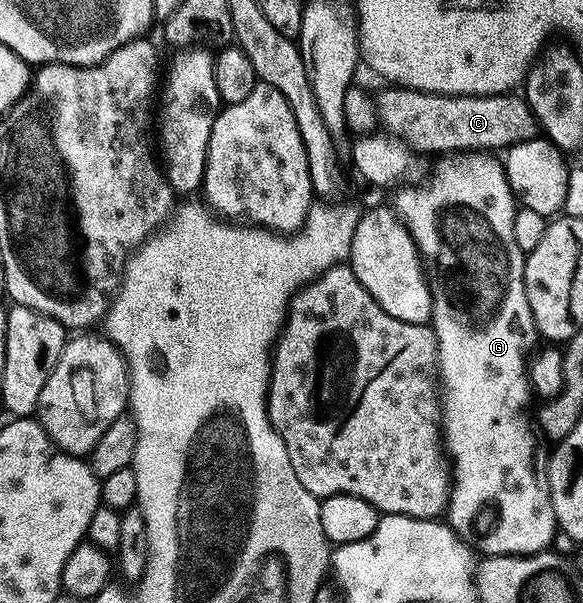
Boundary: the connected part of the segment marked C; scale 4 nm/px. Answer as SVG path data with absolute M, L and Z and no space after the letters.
M384 86L374 96L376 119L387 135L408 145L413 153L459 154L481 150L507 150L513 144L531 140L538 125L528 101L520 94L502 96L440 96L413 88Z

